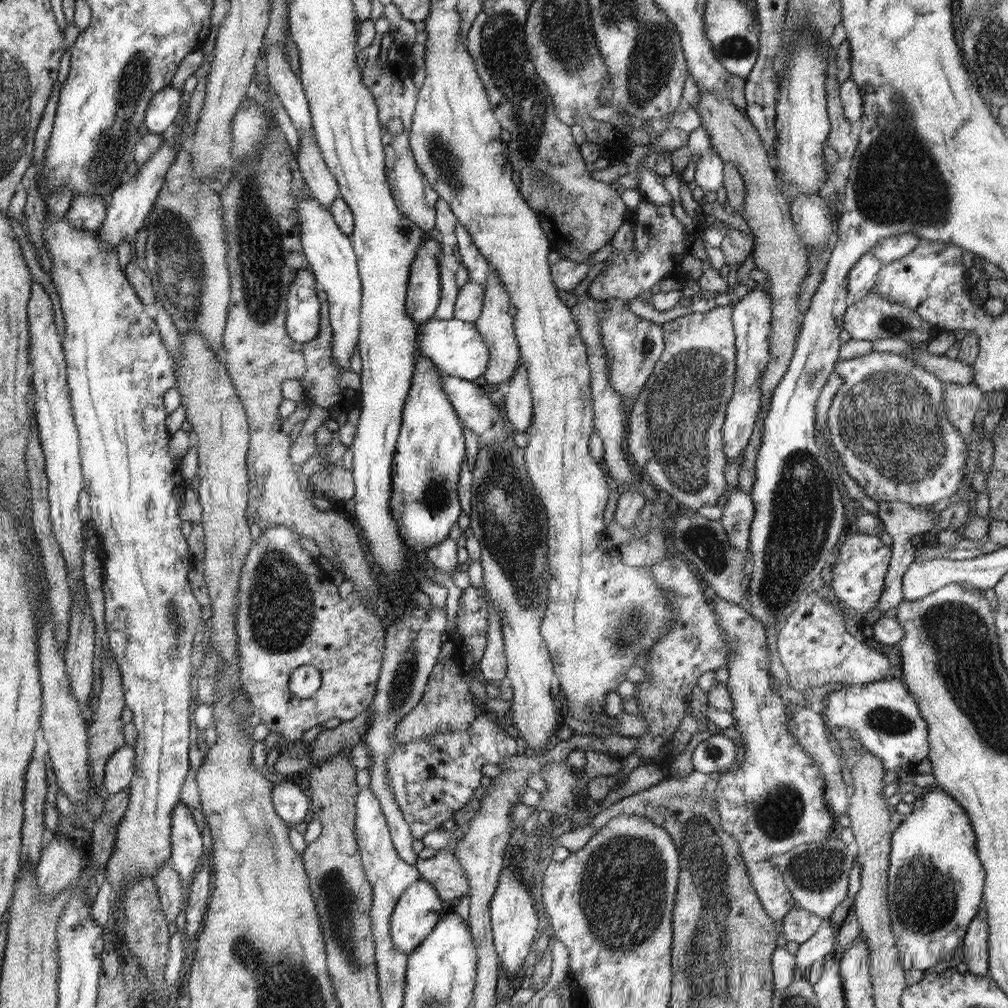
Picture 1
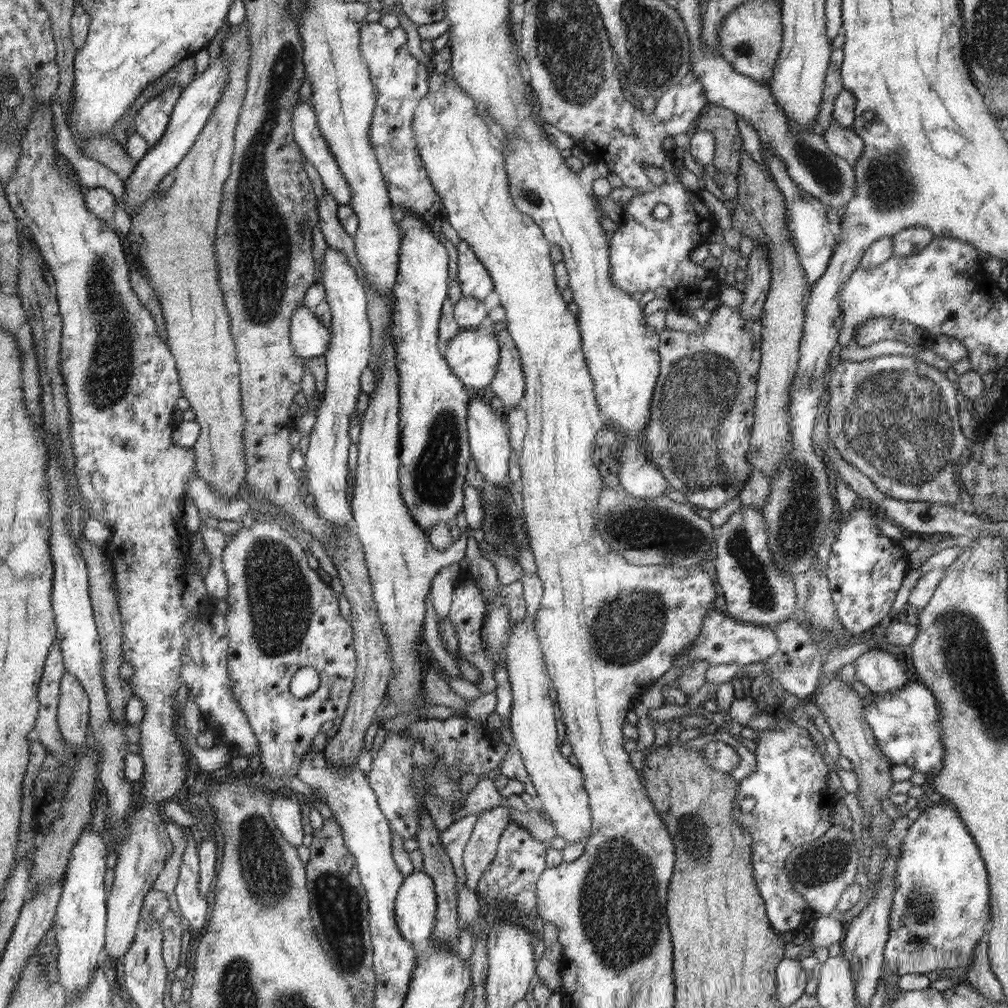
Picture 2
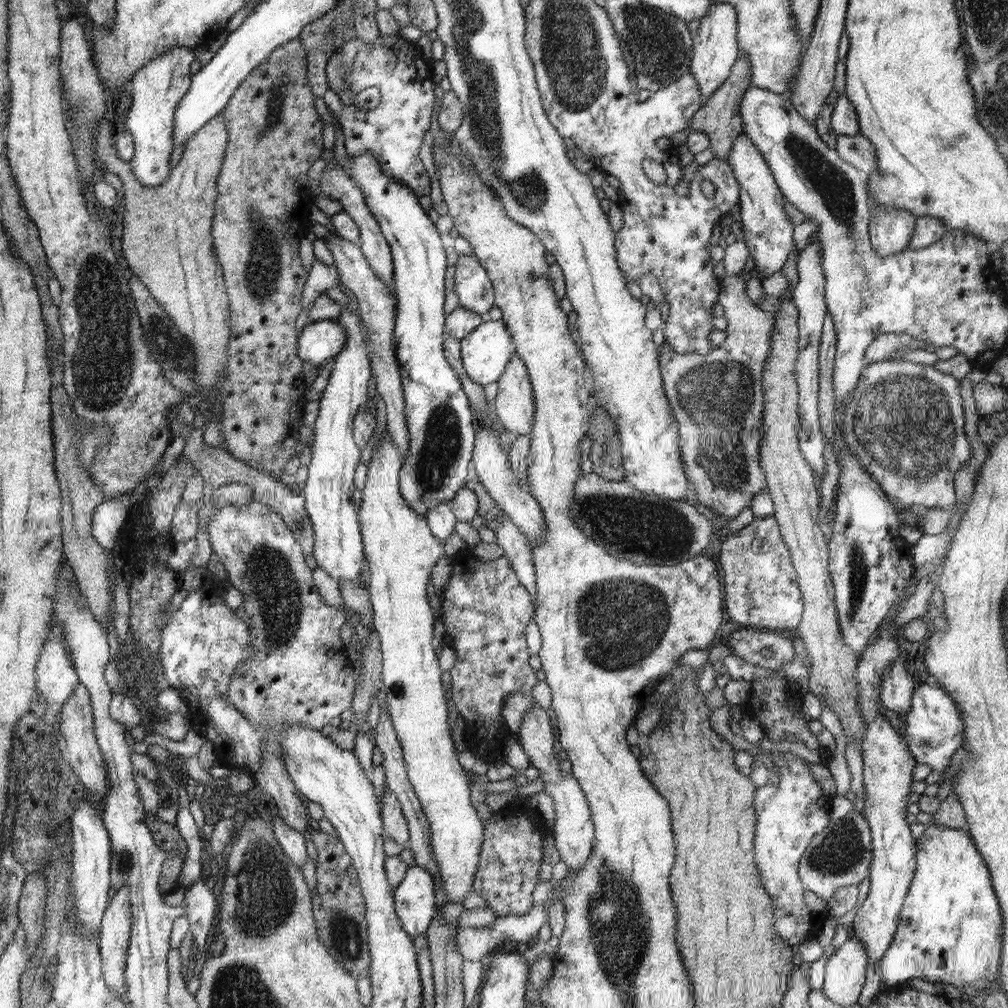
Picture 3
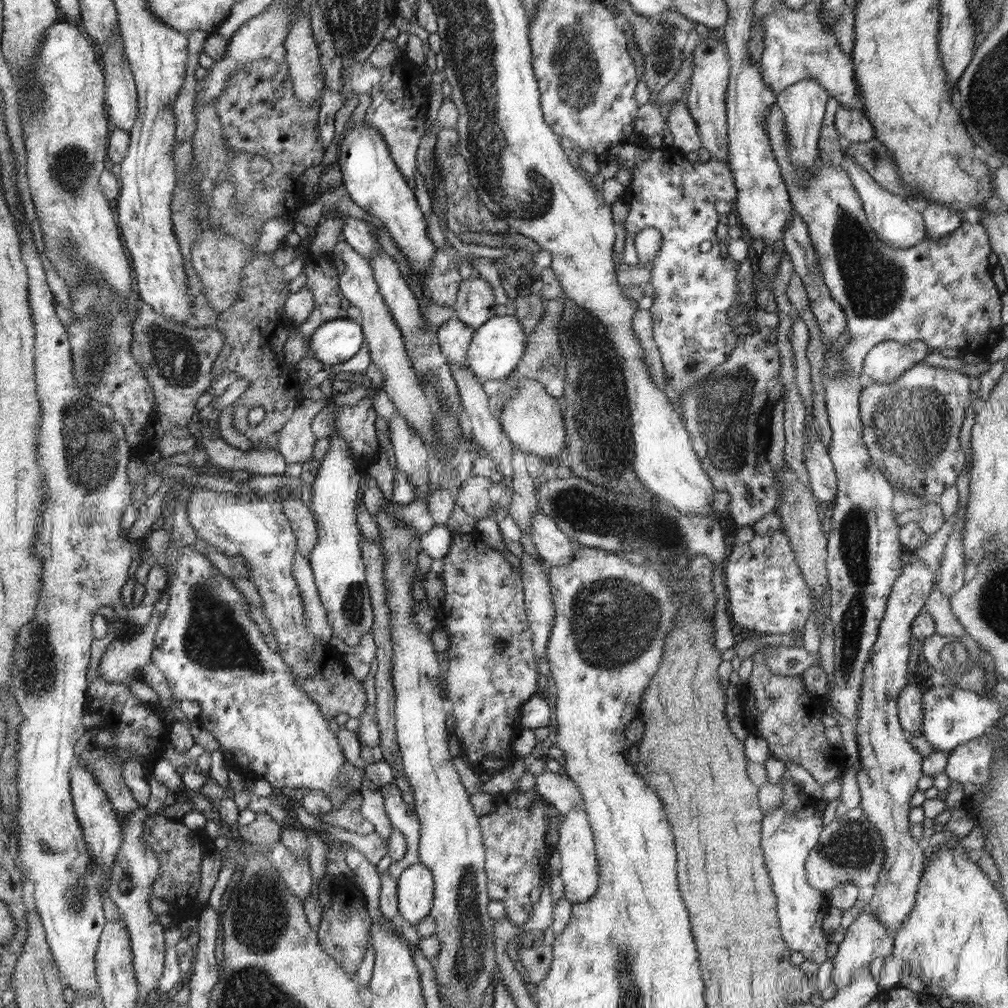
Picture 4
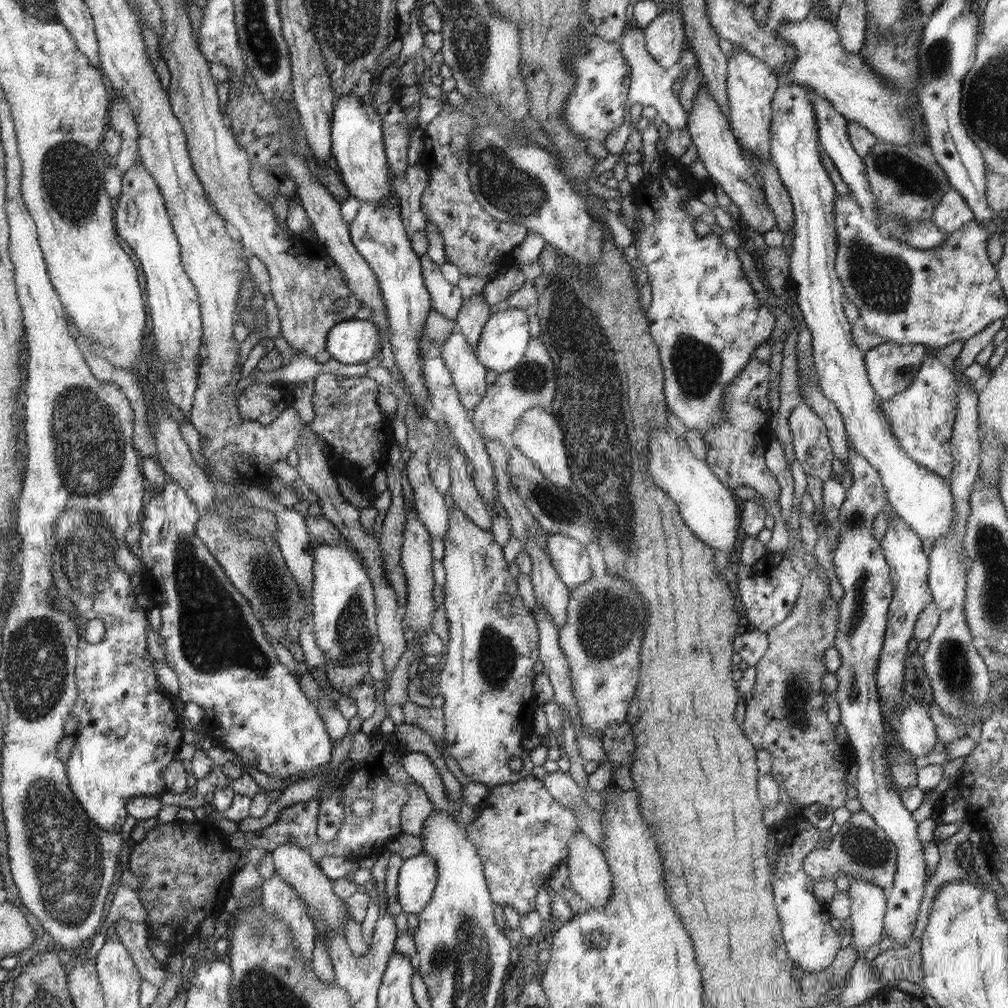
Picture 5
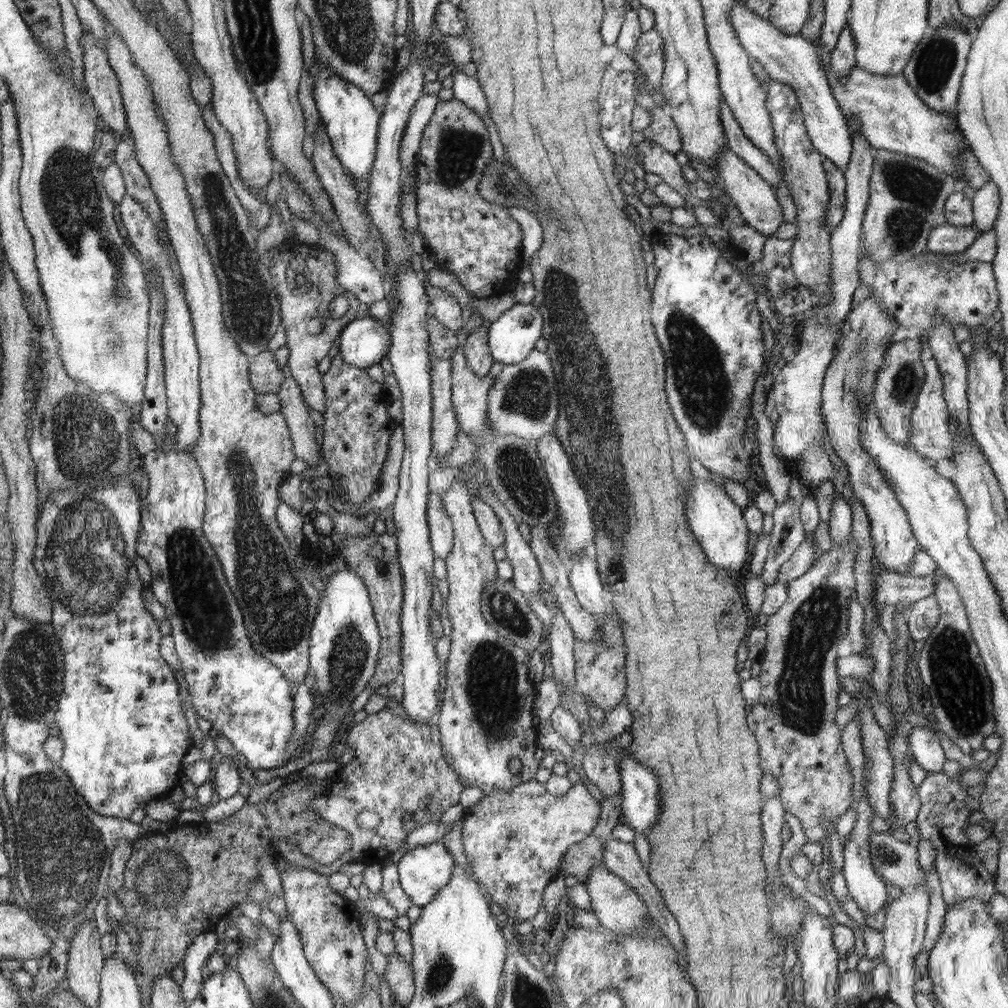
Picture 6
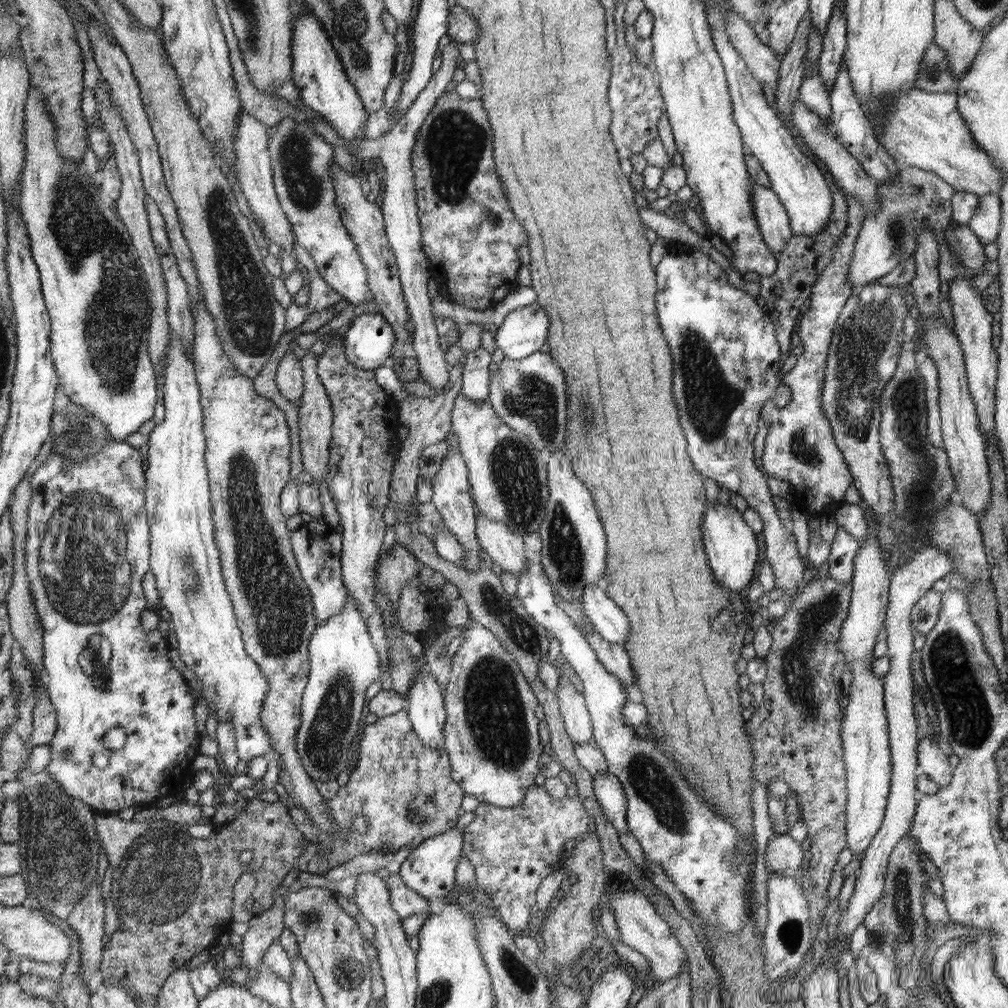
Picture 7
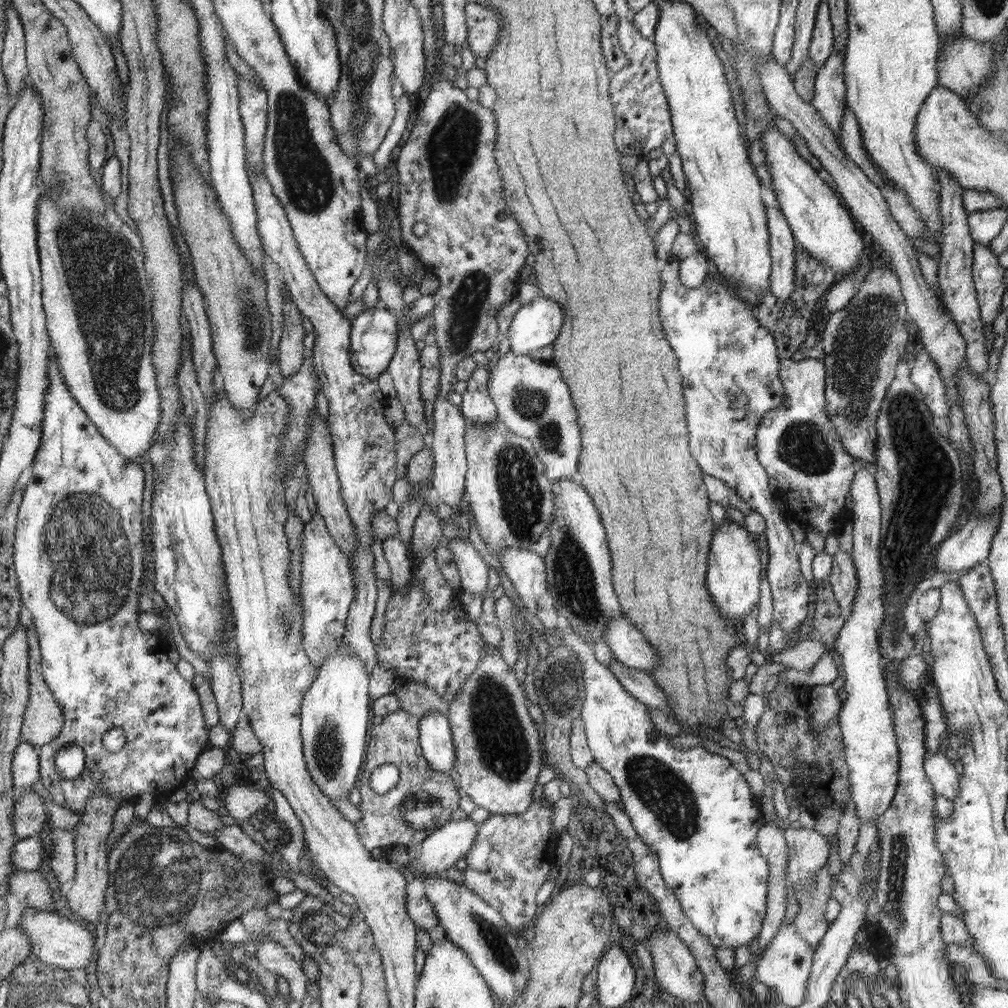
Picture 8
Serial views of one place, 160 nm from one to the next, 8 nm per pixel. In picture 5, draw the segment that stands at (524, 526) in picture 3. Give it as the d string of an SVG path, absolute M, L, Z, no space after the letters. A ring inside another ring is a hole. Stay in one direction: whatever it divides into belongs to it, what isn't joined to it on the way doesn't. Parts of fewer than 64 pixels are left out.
M548 533L545 553L569 589L584 584L593 575L586 545L573 538Z

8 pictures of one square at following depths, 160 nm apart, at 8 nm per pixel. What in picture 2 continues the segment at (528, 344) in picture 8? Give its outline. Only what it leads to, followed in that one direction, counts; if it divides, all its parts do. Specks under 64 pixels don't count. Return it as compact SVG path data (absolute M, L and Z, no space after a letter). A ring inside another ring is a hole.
M487 322L473 329L459 327L459 331L450 337L445 350L442 351L444 357L446 357L446 363L454 374L461 378L465 386L478 393L485 394L498 372L498 362L501 359L500 348L501 345L498 344L492 323Z

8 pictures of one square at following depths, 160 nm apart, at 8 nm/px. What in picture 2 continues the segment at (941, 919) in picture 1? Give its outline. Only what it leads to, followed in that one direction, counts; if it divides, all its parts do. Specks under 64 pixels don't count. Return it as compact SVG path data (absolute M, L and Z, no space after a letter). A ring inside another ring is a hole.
M926 801L914 814L914 818L908 834L903 839L902 848L900 848L900 856L897 858L895 864L895 883L894 892L890 907L890 922L889 922L889 935L886 941L883 955L885 956L886 968L889 973L895 975L909 975L909 974L926 974L926 972L934 972L934 970L944 970L944 968L960 968L960 966L969 966L973 963L974 951L978 941L986 938L984 934L987 931L990 916L990 898L989 898L989 878L987 868L985 867L983 858L980 857L980 850L970 835L970 831L964 821L960 818L956 809L951 804L946 803L932 803Z

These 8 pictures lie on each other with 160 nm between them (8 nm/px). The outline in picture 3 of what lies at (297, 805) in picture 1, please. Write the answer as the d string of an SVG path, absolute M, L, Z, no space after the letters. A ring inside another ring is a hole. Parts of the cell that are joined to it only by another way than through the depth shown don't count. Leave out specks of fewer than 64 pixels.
M279 815L275 816L274 832L278 844L281 844L282 852L298 867L304 866L308 852L306 848L306 841L303 833L291 829L287 822Z

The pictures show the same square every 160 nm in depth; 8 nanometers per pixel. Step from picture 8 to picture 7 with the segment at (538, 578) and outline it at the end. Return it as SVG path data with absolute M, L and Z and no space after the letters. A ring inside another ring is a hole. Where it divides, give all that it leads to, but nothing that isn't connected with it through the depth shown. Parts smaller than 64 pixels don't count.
M484 514L478 516L477 535L482 548L503 571L512 572L516 576L525 571L530 561L524 551L524 535L509 530L503 522Z

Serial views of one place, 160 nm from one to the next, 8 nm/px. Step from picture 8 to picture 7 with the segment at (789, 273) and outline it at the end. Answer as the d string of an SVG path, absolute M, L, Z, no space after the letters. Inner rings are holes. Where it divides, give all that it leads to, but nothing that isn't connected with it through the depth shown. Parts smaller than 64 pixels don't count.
M753 182L752 210L764 243L774 254L780 254L793 238L789 216L779 196L769 187Z

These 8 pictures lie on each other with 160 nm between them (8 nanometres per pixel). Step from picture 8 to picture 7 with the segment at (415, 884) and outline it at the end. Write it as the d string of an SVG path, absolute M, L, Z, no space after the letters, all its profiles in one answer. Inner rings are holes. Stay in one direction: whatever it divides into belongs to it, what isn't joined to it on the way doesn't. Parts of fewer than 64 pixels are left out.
M390 874L386 878L389 883L390 900L392 900L393 909L402 918L408 918L412 914L432 915L428 901L416 894L406 883L400 878L400 875Z

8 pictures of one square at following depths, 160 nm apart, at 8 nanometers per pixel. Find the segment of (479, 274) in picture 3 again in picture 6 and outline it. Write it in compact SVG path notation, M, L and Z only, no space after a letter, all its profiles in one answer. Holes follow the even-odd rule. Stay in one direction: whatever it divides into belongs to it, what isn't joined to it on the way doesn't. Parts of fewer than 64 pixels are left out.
M486 325L474 327L463 344L464 356L468 362L470 370L478 376L485 377L490 374L490 369L494 363L494 358L489 351L488 329Z

